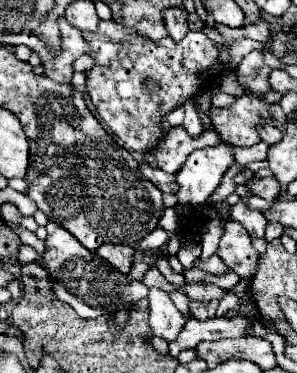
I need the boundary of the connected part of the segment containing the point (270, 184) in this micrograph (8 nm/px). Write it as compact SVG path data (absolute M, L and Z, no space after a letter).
M273 176L261 178L261 180L257 180L255 184L247 182L247 188L255 188L255 196L265 198L265 200L269 200L269 202L273 202L273 200L277 200L277 198L281 196L281 184L279 184Z

